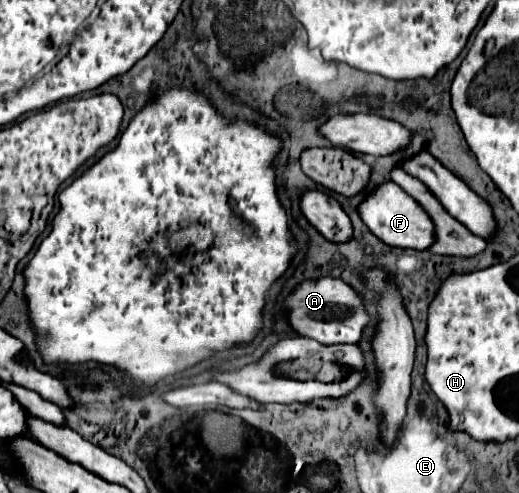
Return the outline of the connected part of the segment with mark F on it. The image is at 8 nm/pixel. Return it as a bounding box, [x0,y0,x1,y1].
[359,182,433,250]

